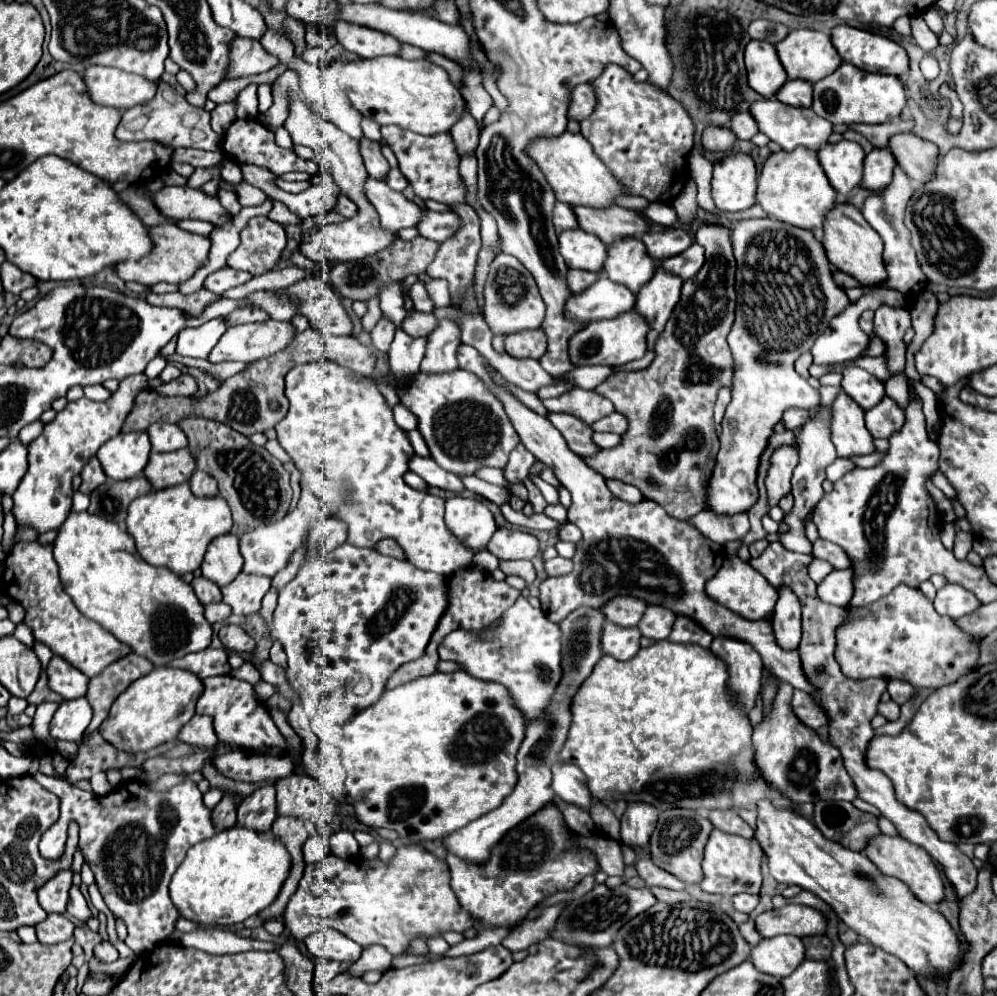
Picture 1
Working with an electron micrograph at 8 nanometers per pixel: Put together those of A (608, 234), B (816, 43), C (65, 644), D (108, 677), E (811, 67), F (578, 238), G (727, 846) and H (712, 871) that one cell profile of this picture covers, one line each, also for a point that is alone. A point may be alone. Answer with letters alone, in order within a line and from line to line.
A
B E
C
D
F
G H

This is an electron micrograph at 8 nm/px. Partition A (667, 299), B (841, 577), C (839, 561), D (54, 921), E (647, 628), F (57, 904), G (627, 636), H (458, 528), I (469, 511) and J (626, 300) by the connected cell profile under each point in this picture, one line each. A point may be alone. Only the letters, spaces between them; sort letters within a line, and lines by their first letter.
A
B
C
D
E
F
G
H I
J

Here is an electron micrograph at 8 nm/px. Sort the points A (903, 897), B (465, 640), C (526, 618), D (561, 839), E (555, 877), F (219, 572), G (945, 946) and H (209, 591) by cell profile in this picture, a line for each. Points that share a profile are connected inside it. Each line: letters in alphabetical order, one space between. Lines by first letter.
A G
B C
D E
F
H

